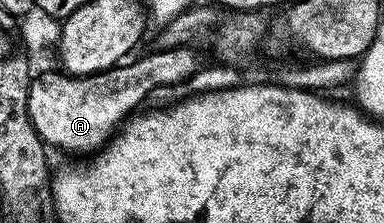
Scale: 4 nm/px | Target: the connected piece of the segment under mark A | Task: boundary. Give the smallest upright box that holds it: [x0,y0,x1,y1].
[28,46,200,154]

